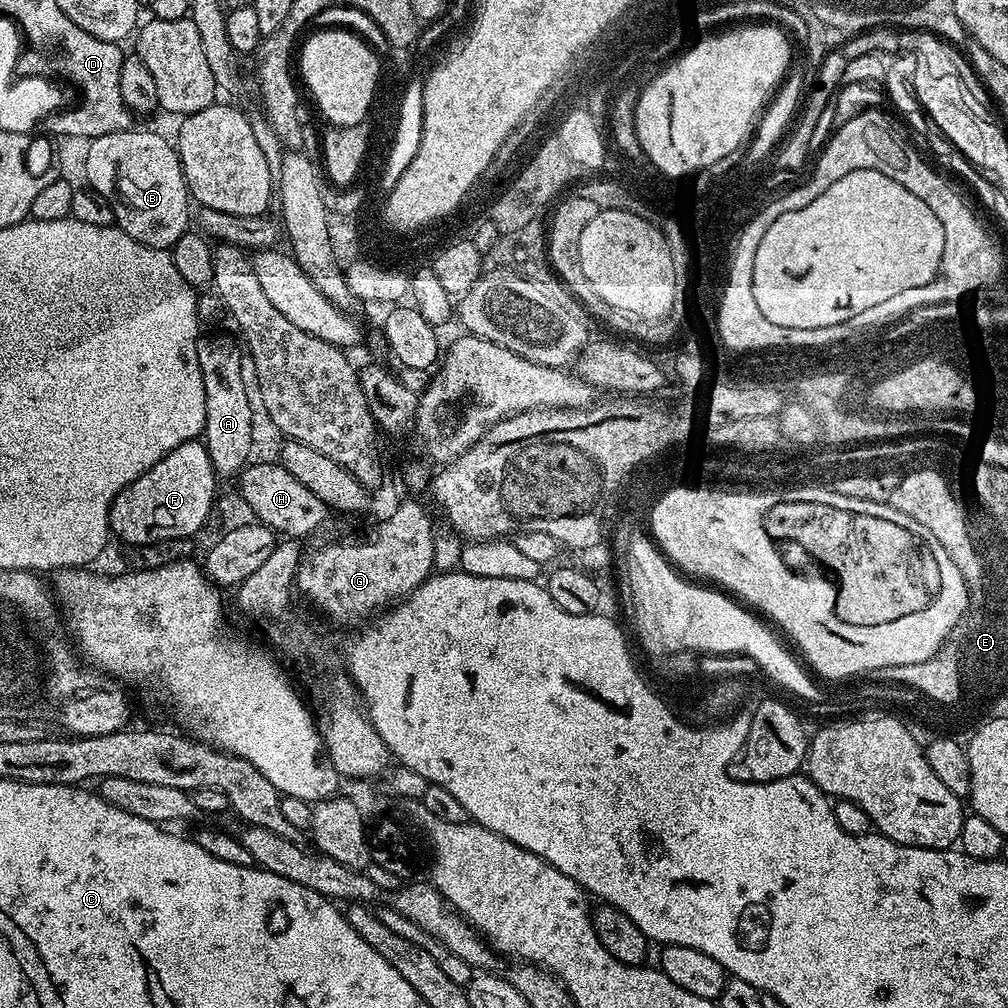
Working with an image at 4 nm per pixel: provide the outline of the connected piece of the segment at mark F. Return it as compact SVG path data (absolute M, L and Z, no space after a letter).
M199 439L186 442L150 466L146 474L134 478L112 499L108 515L111 535L125 540L128 546L195 537L209 523L208 515L213 515L218 500L216 484L218 477L205 445Z

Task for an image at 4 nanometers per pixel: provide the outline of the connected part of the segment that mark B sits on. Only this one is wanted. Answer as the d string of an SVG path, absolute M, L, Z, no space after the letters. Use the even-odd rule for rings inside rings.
M138 128L91 139L86 161L87 185L112 208L117 227L135 241L154 249L171 249L189 229L190 197L173 143Z

